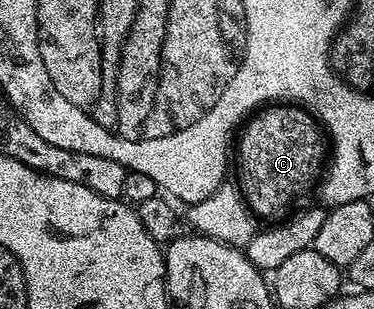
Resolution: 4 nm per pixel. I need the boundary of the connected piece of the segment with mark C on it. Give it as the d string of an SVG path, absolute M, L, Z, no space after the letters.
M282 101L277 105L263 106L257 113L251 114L241 131L237 139L242 198L259 220L277 220L287 214L286 206L293 201L294 195L304 194L314 182L314 186L319 182L328 159L323 128L307 108Z

